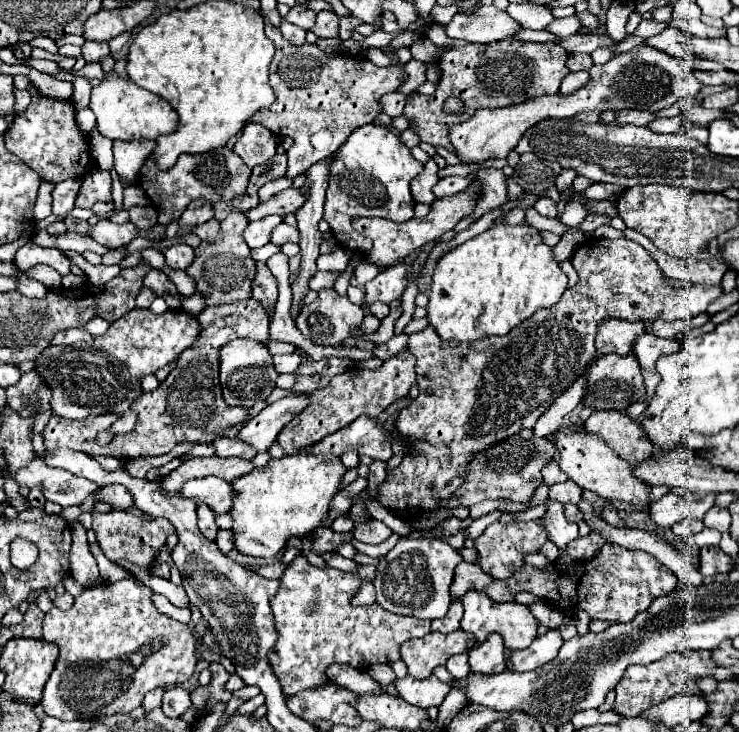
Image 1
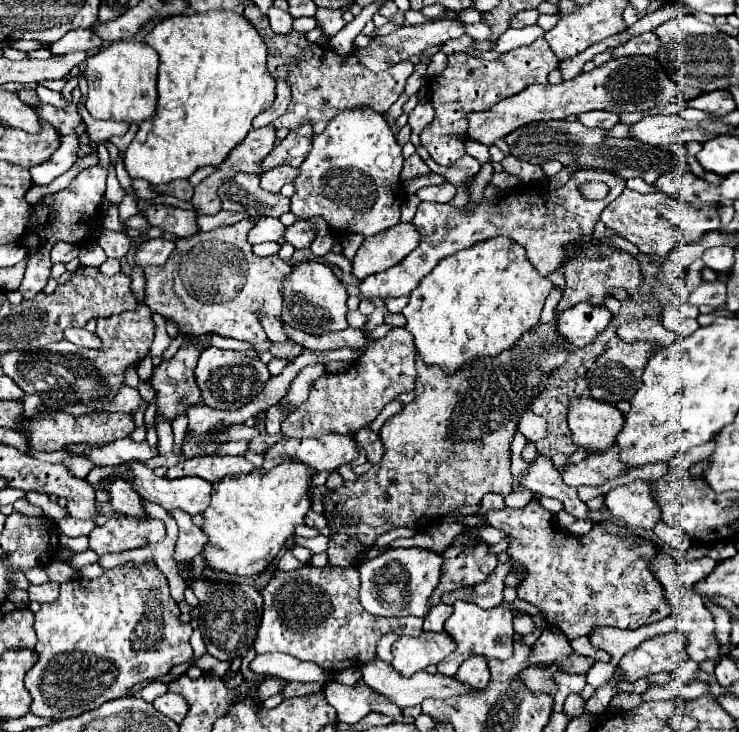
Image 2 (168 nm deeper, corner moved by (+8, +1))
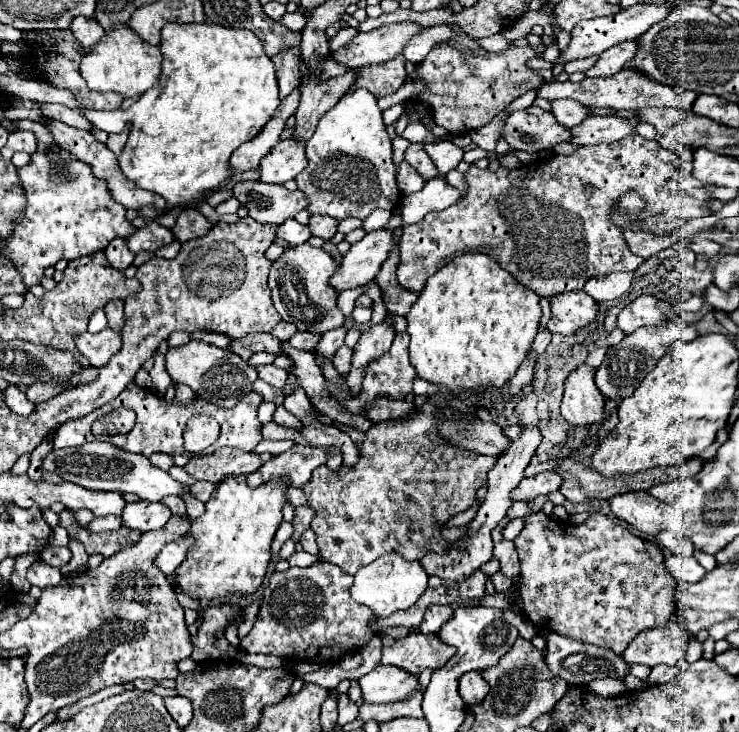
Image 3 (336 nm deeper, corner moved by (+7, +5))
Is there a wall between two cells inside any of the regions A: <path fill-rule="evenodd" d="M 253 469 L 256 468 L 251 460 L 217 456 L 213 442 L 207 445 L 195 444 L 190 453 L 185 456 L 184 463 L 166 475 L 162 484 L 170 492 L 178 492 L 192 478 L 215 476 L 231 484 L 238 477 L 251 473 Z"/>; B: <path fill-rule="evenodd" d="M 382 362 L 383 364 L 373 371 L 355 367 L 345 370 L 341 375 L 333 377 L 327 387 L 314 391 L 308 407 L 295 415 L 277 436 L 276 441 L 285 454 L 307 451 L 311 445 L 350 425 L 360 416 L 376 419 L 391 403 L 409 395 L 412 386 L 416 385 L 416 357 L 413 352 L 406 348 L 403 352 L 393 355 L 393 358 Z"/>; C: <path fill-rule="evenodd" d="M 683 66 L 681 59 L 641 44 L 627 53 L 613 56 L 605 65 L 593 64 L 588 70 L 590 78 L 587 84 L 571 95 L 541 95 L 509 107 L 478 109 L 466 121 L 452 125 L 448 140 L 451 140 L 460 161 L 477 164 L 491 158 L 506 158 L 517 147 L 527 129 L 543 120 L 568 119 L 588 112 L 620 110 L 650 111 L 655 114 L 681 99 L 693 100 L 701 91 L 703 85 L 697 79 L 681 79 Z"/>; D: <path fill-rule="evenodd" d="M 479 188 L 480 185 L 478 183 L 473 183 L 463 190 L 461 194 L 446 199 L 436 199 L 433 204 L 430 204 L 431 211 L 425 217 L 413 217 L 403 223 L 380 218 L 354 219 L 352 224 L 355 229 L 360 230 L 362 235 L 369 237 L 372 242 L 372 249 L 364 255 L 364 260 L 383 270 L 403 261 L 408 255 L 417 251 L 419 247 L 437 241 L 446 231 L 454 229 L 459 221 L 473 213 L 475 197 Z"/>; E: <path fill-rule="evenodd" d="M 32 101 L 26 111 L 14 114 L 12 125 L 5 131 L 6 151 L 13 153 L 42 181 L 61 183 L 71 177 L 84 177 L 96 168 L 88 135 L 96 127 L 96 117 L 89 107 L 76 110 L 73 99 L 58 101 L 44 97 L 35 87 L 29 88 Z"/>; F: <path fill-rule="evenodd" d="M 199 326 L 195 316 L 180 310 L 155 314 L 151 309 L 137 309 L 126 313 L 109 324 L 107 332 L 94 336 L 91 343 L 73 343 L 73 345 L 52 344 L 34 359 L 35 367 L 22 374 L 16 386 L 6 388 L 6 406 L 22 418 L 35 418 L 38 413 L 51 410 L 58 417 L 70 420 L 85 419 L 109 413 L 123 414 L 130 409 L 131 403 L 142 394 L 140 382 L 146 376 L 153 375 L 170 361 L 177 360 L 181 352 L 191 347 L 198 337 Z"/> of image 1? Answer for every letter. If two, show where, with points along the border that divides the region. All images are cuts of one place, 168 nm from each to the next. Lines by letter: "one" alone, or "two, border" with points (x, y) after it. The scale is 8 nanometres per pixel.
A: two, border (216, 454), (199, 455), (185, 459)
B: one
C: one
D: one
E: two, border (76, 110), (74, 117), (77, 127), (87, 136)
F: two, border (33, 370), (51, 392), (50, 408)

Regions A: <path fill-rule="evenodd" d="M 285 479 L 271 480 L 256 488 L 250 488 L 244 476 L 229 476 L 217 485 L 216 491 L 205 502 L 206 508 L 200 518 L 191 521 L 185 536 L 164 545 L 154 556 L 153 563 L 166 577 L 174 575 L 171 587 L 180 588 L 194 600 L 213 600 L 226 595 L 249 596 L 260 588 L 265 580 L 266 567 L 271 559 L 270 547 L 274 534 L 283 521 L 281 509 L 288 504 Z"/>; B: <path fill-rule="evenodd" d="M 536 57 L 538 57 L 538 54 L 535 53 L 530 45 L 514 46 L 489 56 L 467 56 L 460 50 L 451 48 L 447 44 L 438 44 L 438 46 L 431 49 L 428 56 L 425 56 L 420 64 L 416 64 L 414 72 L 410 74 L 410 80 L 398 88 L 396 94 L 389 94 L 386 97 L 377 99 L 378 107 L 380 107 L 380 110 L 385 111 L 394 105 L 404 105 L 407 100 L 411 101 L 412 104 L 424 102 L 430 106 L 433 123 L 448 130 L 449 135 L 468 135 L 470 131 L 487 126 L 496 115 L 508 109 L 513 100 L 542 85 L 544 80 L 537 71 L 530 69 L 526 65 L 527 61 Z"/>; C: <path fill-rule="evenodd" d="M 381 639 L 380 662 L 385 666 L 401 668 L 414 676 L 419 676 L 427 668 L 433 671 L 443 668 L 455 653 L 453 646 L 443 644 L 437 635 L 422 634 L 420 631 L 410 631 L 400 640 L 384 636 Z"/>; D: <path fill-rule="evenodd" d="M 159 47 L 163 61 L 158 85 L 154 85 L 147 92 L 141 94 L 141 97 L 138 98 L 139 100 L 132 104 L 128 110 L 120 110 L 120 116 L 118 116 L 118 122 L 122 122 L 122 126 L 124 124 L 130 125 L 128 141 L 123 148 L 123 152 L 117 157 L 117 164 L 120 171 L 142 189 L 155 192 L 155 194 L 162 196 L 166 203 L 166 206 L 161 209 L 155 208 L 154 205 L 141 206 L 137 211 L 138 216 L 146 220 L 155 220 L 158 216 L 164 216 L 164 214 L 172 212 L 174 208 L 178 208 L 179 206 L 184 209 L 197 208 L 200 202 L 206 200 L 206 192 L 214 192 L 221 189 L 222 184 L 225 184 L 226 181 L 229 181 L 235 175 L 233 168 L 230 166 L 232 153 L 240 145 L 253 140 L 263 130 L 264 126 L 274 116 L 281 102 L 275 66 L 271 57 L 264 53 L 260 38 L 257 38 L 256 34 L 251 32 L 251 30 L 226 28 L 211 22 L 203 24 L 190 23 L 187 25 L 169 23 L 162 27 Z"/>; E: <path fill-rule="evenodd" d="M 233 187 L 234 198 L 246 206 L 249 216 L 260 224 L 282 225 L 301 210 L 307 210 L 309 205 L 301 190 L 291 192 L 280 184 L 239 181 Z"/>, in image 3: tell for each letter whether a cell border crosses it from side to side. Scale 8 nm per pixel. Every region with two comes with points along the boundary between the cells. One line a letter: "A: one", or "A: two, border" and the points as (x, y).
A: two, border (185, 535), (192, 540), (192, 543), (185, 553), (185, 558), (173, 572), (174, 574)
B: one
C: one
D: one
E: one

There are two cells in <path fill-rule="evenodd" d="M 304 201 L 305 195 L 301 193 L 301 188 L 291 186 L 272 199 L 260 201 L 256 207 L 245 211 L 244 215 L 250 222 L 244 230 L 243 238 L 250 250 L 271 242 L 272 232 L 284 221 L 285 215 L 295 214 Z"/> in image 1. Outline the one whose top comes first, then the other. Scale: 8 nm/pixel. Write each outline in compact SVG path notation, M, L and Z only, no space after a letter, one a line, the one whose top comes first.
M291 186L289 189L281 191L281 194L273 196L272 199L258 202L256 207L249 208L244 215L250 222L261 220L273 214L285 217L290 213L295 214L304 201L305 195L301 193L301 188L296 189Z
M273 214L261 220L249 222L249 225L244 230L243 238L245 238L245 243L250 247L250 250L264 247L271 242L272 232L284 221L283 218Z

